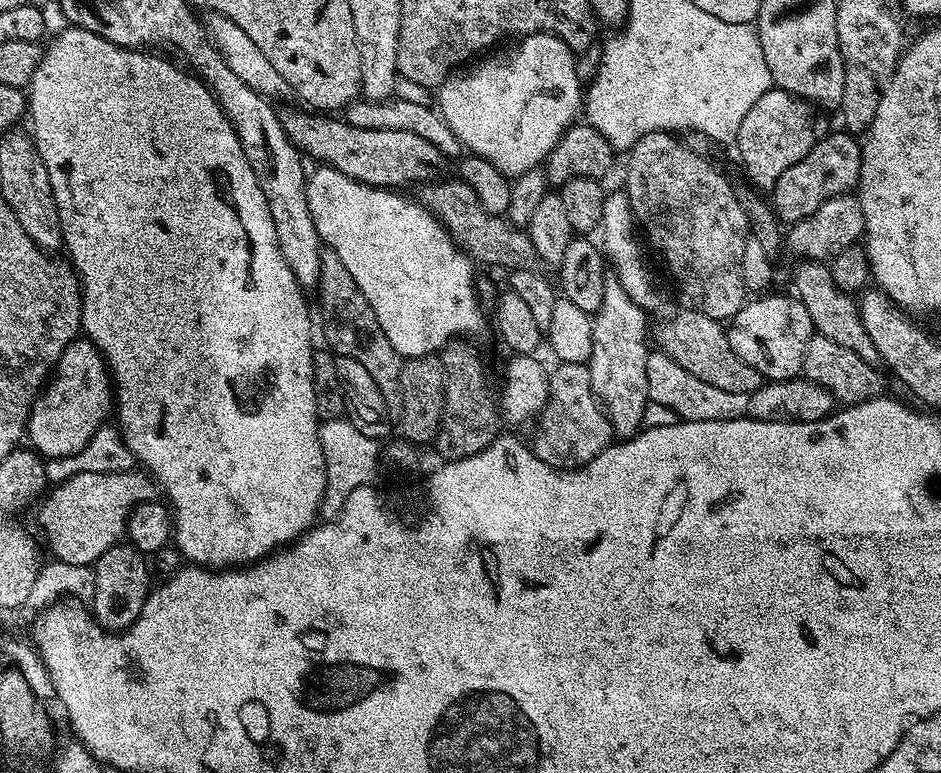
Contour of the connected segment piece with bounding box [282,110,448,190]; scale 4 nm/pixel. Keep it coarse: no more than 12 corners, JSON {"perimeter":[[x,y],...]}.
{"perimeter":[[284,112],[305,157],[375,188],[441,179],[448,158],[410,130]]}

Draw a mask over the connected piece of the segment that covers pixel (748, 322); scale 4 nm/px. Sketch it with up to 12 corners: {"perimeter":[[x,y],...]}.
{"perimeter":[[795,295],[749,299],[726,344],[765,381],[803,369],[814,334]]}

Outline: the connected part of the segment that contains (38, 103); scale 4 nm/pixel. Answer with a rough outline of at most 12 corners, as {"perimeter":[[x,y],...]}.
{"perimeter":[[199,76],[30,83],[82,332],[174,546],[327,488],[312,312]]}

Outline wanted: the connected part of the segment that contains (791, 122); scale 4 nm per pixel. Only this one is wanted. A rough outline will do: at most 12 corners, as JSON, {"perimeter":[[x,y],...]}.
{"perimeter":[[773,86],[736,135],[757,189],[816,144],[817,109]]}

